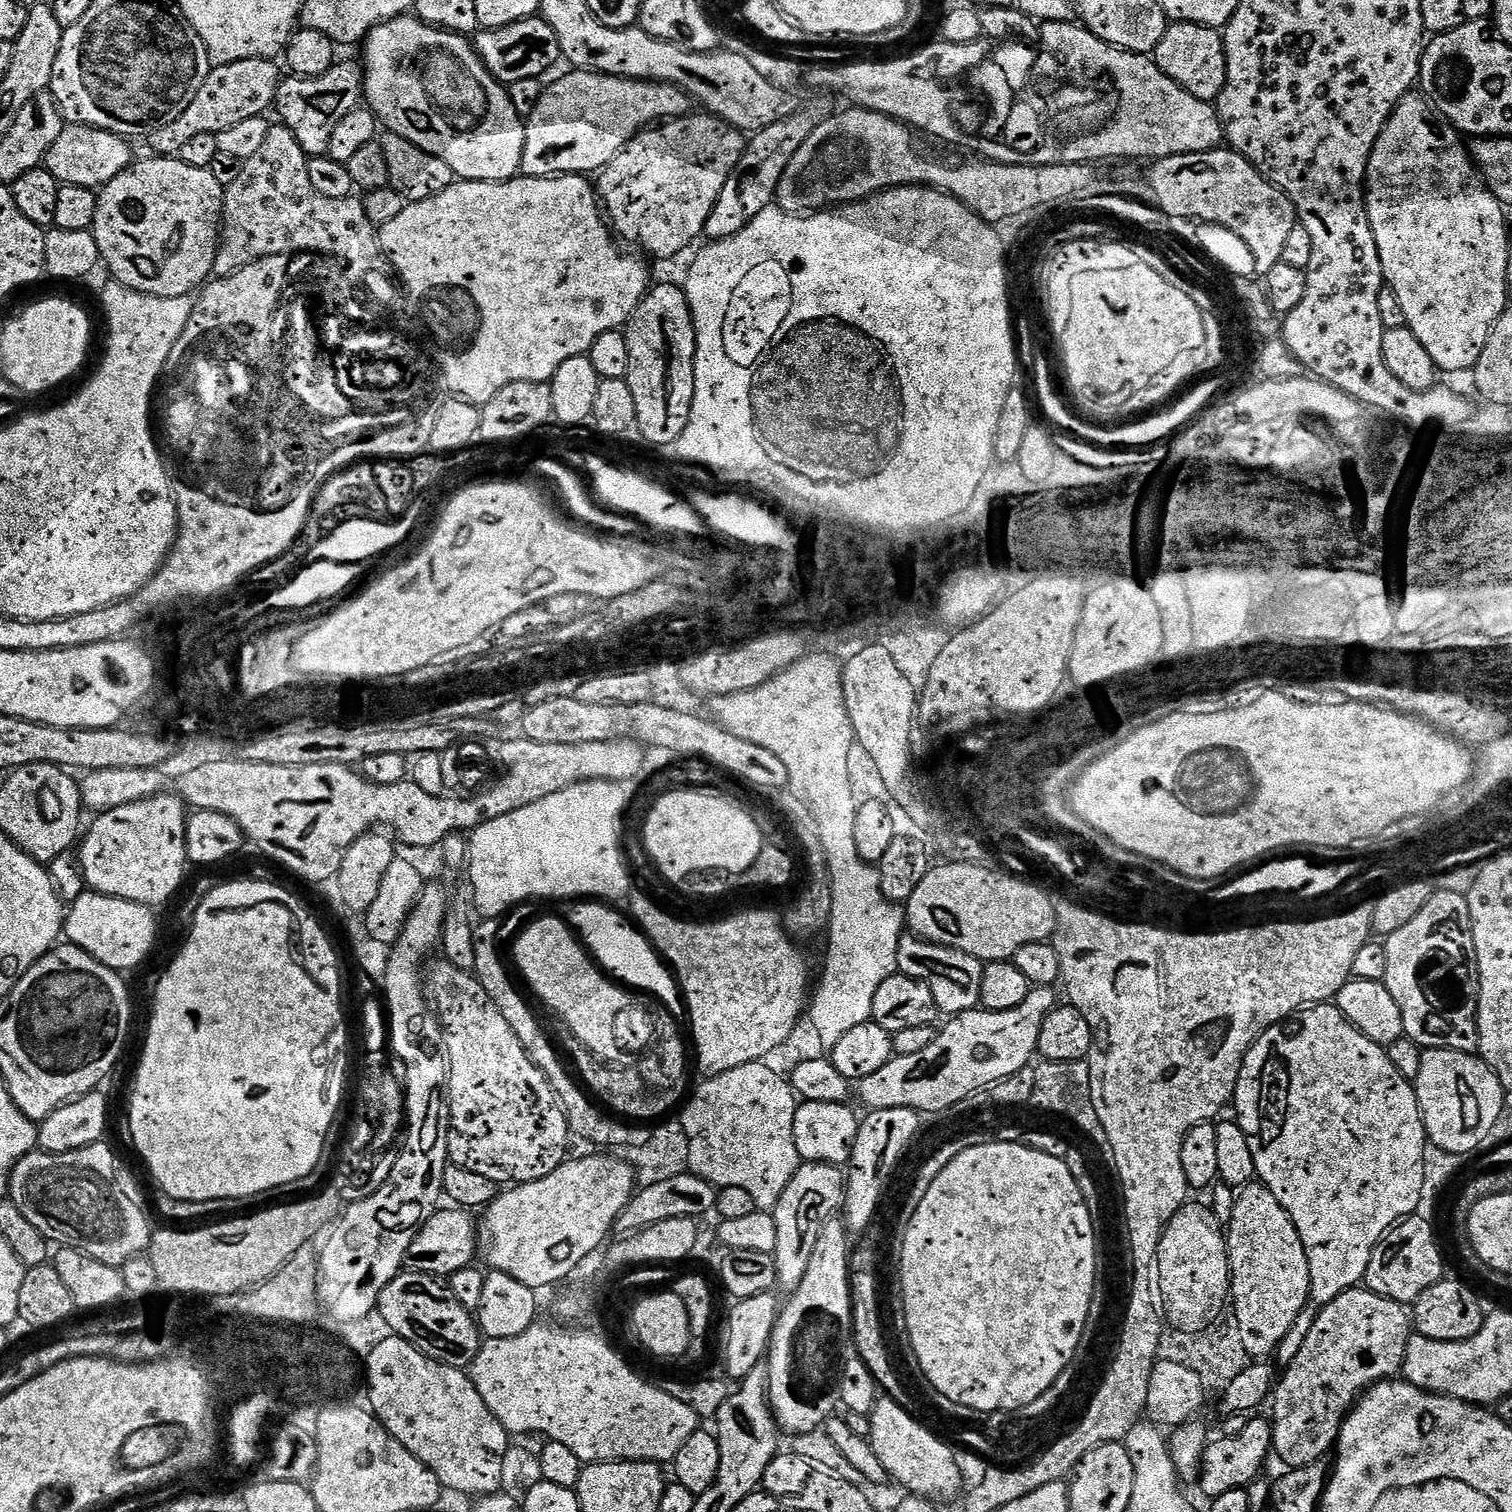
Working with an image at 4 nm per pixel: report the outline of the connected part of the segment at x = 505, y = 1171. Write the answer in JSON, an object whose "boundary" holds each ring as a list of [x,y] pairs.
{"boundary":[[[447,962],[439,963],[432,968],[430,996],[434,1001],[434,1012],[439,1016],[440,1025],[444,1029],[444,1044],[448,1048],[448,1087],[446,1095],[448,1097],[448,1110],[452,1117],[452,1126],[448,1129],[449,1161],[454,1165],[461,1166],[463,1169],[474,1170],[474,1174],[483,1174],[485,1178],[490,1178],[495,1184],[501,1186],[529,1184],[538,1178],[546,1178],[546,1174],[558,1170],[558,1166],[569,1159],[570,1129],[563,1107],[560,1101],[556,1099],[556,1091],[550,1086],[550,1082],[544,1077],[540,1067],[526,1054],[526,1050],[518,1040],[518,1034],[514,1034],[510,1022],[506,1022],[506,1018],[502,1018],[498,1006],[494,1006],[494,1002],[488,997],[486,990],[480,985],[475,975],[472,972],[464,972],[458,966]]]}

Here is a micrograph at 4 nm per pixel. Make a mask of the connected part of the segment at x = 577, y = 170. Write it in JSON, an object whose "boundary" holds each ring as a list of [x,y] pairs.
{"boundary":[[[568,70],[561,80],[545,87],[534,110],[526,117],[520,172],[526,176],[599,173],[639,132],[689,115],[688,104],[688,95],[672,84]]]}

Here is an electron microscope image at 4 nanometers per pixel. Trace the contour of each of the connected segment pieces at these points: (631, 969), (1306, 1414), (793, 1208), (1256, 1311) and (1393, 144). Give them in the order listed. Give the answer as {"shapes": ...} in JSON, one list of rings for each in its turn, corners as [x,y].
{"shapes":[[[[580,902],[577,904],[580,905],[569,916],[566,916],[567,923],[579,933],[587,951],[591,953],[595,963],[605,973],[611,974],[629,989],[641,988],[644,992],[653,992],[654,995],[661,996],[672,1008],[683,1009],[685,1007],[684,993],[680,991],[675,975],[639,927],[631,928],[618,913],[603,908],[603,906],[608,907],[603,903]]],[[[1357,1286],[1351,1288],[1349,1292],[1344,1292],[1338,1298],[1334,1298],[1330,1303],[1323,1305],[1315,1313],[1316,1321],[1310,1330],[1310,1334],[1306,1334],[1306,1338],[1302,1342],[1302,1350],[1298,1350],[1298,1354],[1294,1358],[1294,1362],[1286,1369],[1283,1369],[1282,1375],[1279,1377],[1278,1383],[1270,1397],[1270,1408],[1272,1404],[1272,1416],[1270,1422],[1272,1425],[1272,1447],[1275,1455],[1280,1455],[1286,1463],[1292,1464],[1293,1469],[1303,1468],[1306,1464],[1314,1464],[1325,1459],[1324,1455],[1328,1451],[1331,1453],[1337,1447],[1340,1439],[1340,1432],[1343,1430],[1345,1420],[1348,1413],[1356,1407],[1356,1401],[1368,1391],[1374,1384],[1380,1383],[1381,1380],[1391,1380],[1401,1375],[1404,1359],[1406,1358],[1406,1346],[1408,1339],[1414,1335],[1414,1320],[1410,1315],[1409,1309],[1405,1305],[1391,1300],[1385,1296],[1379,1296],[1373,1292],[1369,1292],[1367,1287]]],[[[801,1163],[774,1209],[778,1226],[778,1246],[774,1253],[776,1278],[781,1289],[784,1287],[795,1290],[806,1277],[819,1235],[828,1220],[833,1219],[843,1209],[845,1195],[846,1176],[837,1165]]],[[[1253,1182],[1239,1189],[1240,1197],[1232,1208],[1232,1221],[1227,1221],[1228,1265],[1232,1267],[1232,1286],[1236,1298],[1231,1304],[1240,1311],[1241,1327],[1238,1340],[1244,1345],[1244,1351],[1252,1358],[1268,1358],[1290,1334],[1294,1322],[1305,1315],[1312,1294],[1310,1262],[1306,1258],[1304,1243],[1290,1214],[1274,1198],[1266,1185]]],[[[1409,94],[1396,105],[1392,116],[1386,122],[1378,142],[1372,148],[1368,159],[1368,175],[1366,177],[1366,203],[1368,221],[1374,230],[1374,242],[1378,246],[1378,254],[1382,262],[1386,284],[1393,288],[1402,304],[1406,326],[1416,335],[1418,342],[1426,346],[1426,354],[1436,363],[1441,373],[1458,372],[1468,374],[1475,369],[1478,358],[1486,346],[1486,338],[1490,338],[1492,328],[1498,322],[1504,309],[1509,307],[1508,292],[1510,286],[1506,282],[1506,270],[1510,266],[1508,260],[1508,224],[1504,221],[1506,209],[1500,199],[1485,185],[1480,169],[1476,167],[1469,145],[1464,144],[1465,137],[1456,131],[1454,125],[1443,119],[1435,107],[1423,95]]]]}

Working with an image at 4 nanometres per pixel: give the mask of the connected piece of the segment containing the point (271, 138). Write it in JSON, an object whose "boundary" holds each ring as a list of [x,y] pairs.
{"boundary":[[[283,122],[273,123],[269,127],[266,142],[262,142],[258,154],[243,161],[244,169],[239,177],[225,187],[220,246],[216,249],[214,269],[217,277],[234,274],[239,268],[250,266],[263,256],[268,256],[268,252],[288,252],[292,248],[322,248],[338,252],[344,262],[350,262],[359,254],[360,248],[377,243],[378,228],[367,218],[363,199],[335,200],[326,198],[326,194],[318,194],[318,190],[314,190],[314,182],[310,182],[309,159],[298,138],[294,138],[292,131]]]}

